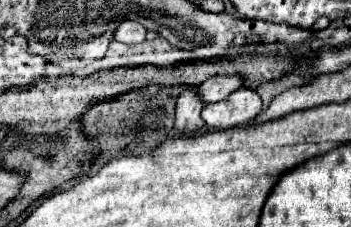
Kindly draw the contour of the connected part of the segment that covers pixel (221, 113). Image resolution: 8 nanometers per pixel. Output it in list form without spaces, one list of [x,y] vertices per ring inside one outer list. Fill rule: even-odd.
[[[242,87],[234,91],[228,99],[218,103],[208,103],[202,109],[202,119],[208,127],[230,129],[236,125],[250,123],[262,111],[262,99],[254,89]]]

